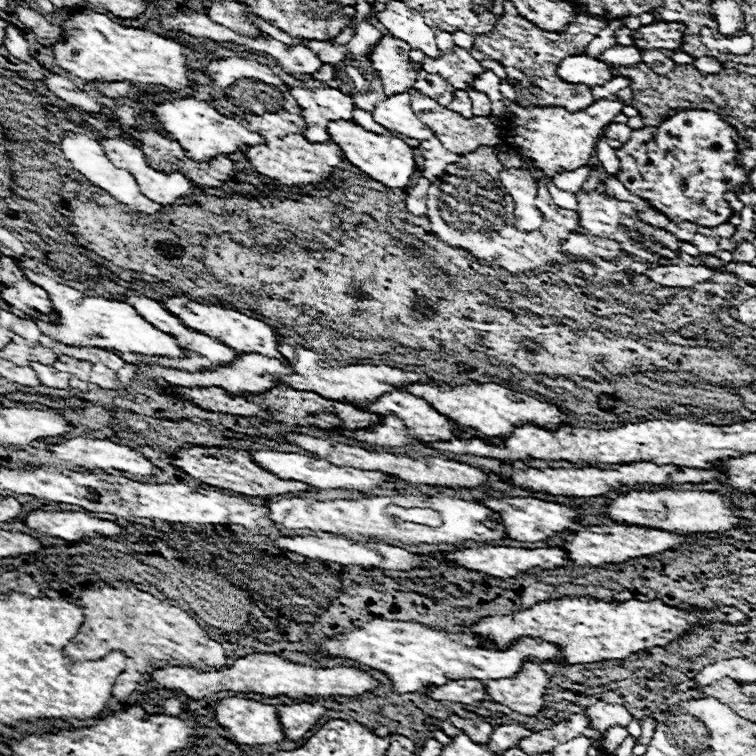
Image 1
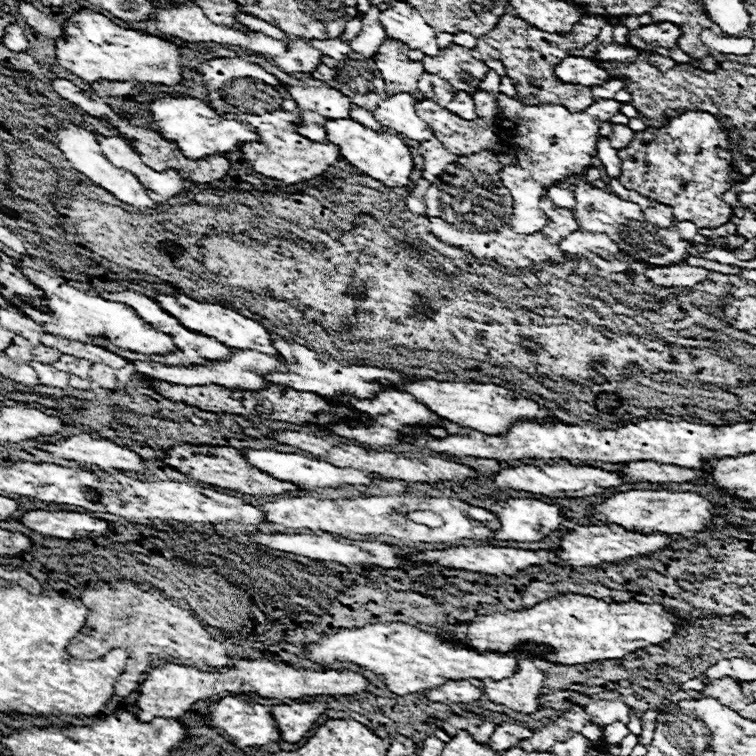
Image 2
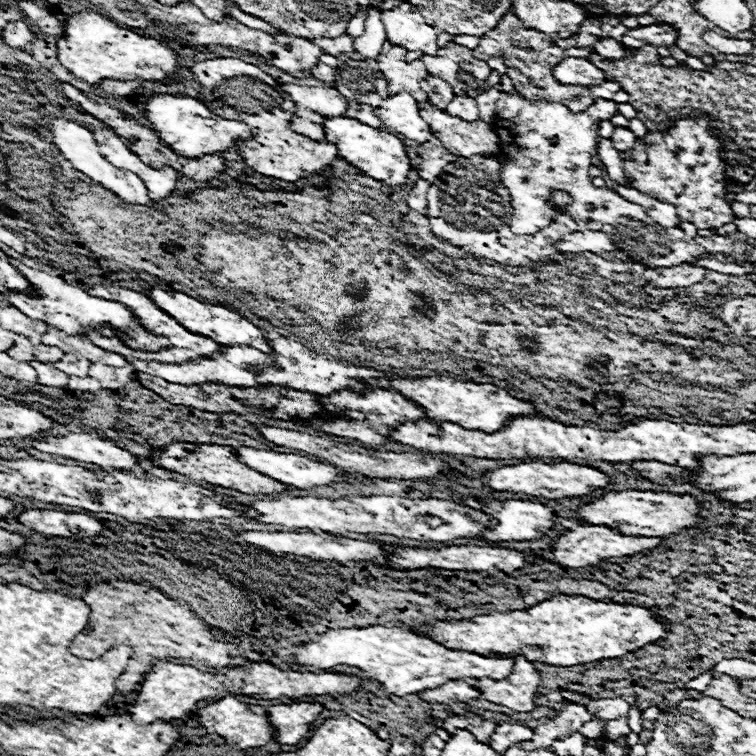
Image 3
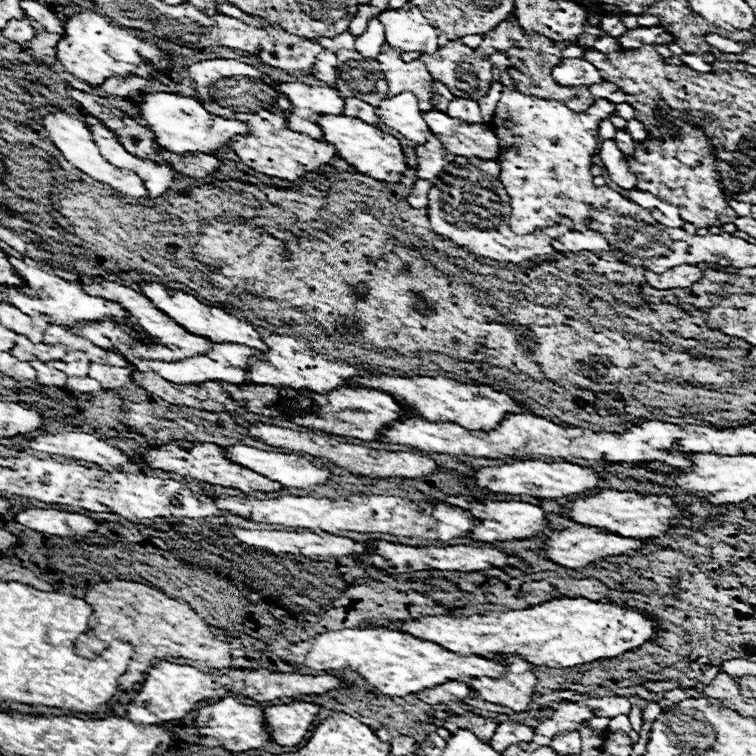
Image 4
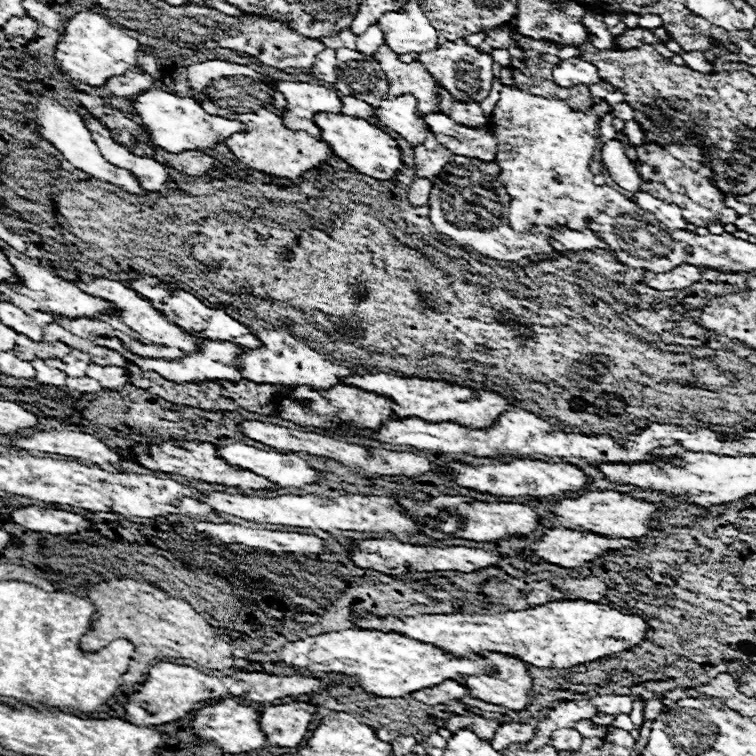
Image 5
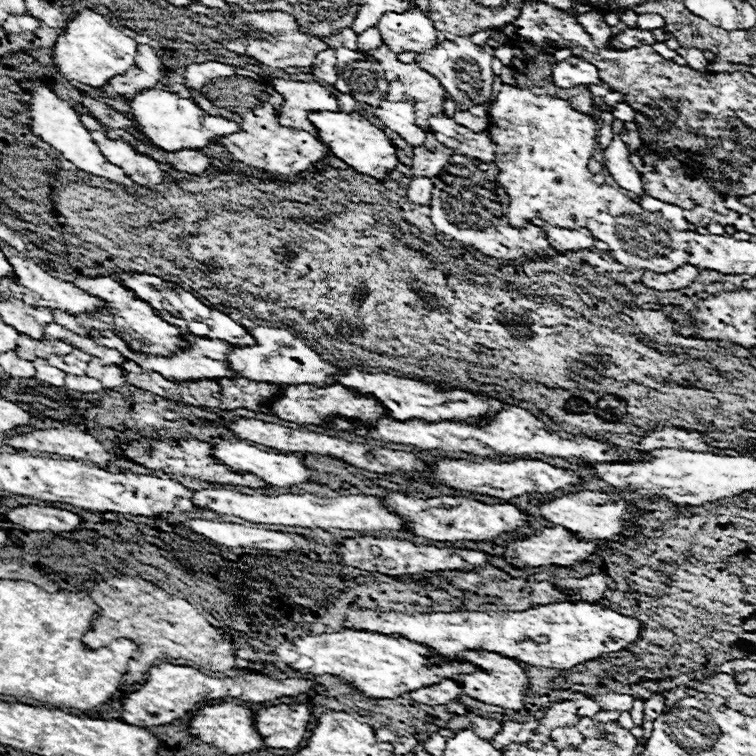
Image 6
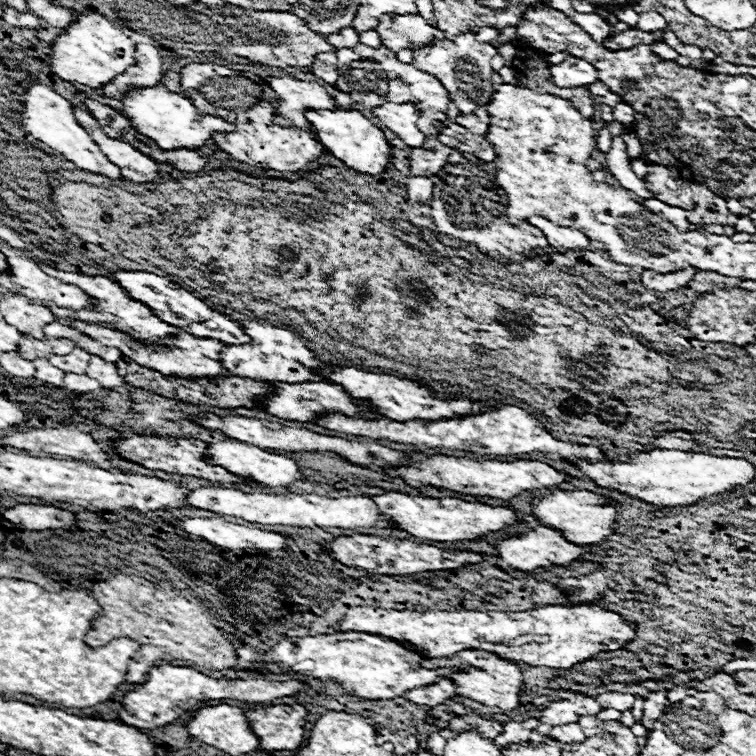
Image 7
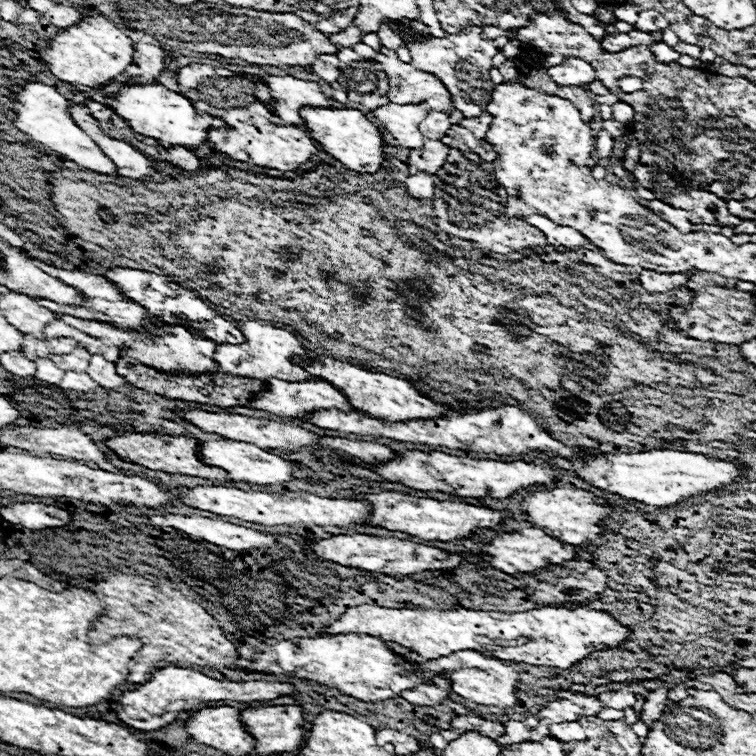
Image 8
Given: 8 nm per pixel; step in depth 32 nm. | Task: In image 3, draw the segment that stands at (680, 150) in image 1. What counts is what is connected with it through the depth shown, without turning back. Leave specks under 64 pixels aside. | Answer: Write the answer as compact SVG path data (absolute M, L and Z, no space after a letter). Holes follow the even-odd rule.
M680 118L666 134L648 132L644 138L638 138L630 152L622 152L624 168L628 168L628 176L632 176L632 188L644 194L652 194L660 202L668 202L676 206L678 218L682 222L692 222L696 228L720 228L736 218L730 204L726 202L726 184L724 184L724 160L720 156L720 144L716 136L708 132L710 118Z

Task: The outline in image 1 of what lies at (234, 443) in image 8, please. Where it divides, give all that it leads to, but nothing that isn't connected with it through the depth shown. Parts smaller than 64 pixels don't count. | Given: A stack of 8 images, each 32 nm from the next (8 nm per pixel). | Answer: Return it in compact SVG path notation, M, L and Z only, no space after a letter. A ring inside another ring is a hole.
M254 450L250 452L252 460L256 464L260 464L264 470L272 472L274 476L282 478L282 480L296 480L296 482L304 482L312 488L346 488L346 490L360 490L360 492L368 492L376 486L380 486L382 482L394 482L398 478L390 478L384 476L380 472L364 472L364 470L356 470L356 468L340 468L334 466L326 460L318 460L318 458L310 458L310 456L302 456L302 454L292 454L292 452L276 452L276 450Z

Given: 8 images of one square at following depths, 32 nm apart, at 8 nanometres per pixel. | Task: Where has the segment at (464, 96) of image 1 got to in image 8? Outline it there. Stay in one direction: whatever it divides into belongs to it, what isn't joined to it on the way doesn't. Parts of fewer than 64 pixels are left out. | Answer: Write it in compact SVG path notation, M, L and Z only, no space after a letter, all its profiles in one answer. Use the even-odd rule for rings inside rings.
M482 114L480 118L464 118L460 122L462 128L468 128L476 138L486 138L486 132L492 126L492 116L490 114Z

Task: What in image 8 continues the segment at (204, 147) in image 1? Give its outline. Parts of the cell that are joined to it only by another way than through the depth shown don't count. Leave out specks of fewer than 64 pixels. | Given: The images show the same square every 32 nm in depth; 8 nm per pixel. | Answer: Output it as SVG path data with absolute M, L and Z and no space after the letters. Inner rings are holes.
M130 82L118 90L118 94L108 96L108 108L112 108L120 118L126 120L126 124L140 132L142 136L152 136L160 140L166 146L184 146L192 148L202 142L206 142L208 128L222 128L226 126L220 118L212 118L210 114L198 114L198 110L186 100L184 96L164 88L162 84L140 84Z

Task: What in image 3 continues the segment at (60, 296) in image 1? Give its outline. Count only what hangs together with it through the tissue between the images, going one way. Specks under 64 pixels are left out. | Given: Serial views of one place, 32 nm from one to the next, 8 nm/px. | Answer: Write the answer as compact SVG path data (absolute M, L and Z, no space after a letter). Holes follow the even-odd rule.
M12 258L12 264L14 268L30 282L32 286L32 296L40 296L44 308L50 312L50 324L52 328L60 328L72 336L80 336L84 328L88 326L102 326L102 324L112 324L114 328L122 330L128 340L126 340L126 346L130 348L142 348L142 350L158 350L158 348L168 348L168 342L162 338L162 336L154 336L150 332L146 332L140 322L132 316L132 312L118 304L118 302L110 302L110 300L104 300L104 298L98 298L98 296L90 296L86 294L84 290L80 290L78 286L72 286L68 284L64 278L60 276L52 276L48 272L42 272L42 270L36 270L36 268L30 268L26 264L22 264L20 260Z

